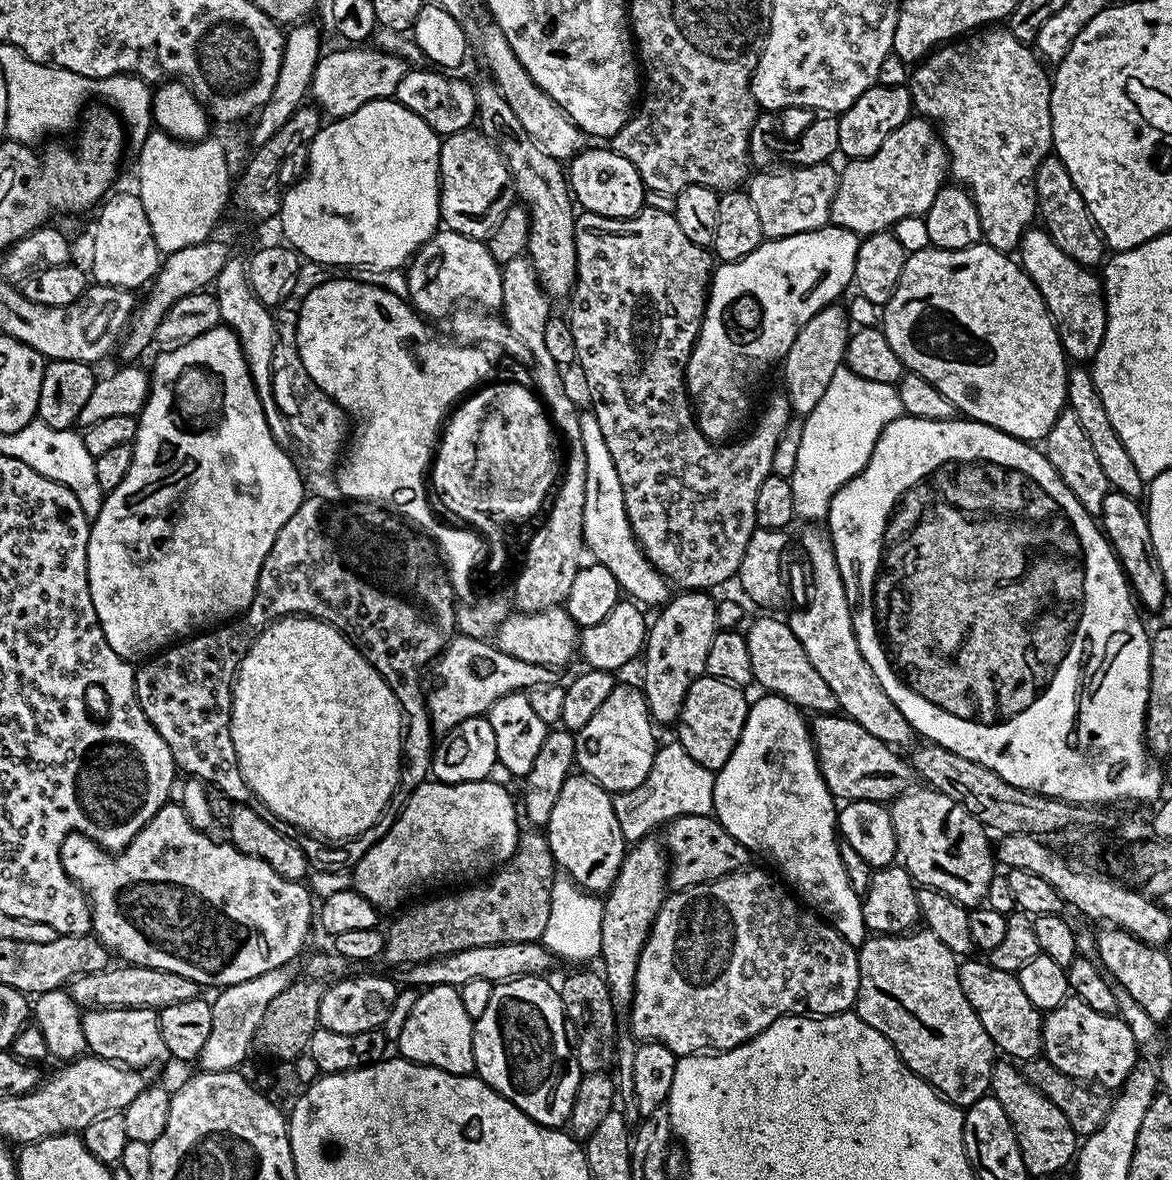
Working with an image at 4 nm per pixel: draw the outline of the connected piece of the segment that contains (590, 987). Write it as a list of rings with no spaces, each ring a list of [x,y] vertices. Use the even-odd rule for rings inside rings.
[[[599,971],[572,972],[558,984],[564,1015],[574,1033],[574,1051],[581,1073],[602,1072],[614,1064],[613,1049],[616,1047],[618,1017],[611,1004],[610,990]],[[576,1031],[576,1032],[575,1032]]]

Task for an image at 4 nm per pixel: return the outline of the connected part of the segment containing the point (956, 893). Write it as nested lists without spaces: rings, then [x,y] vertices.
[[[913,787],[890,804],[899,863],[919,887],[942,890],[942,894],[950,894],[954,902],[965,906],[979,905],[998,872],[993,841],[988,841],[985,827],[959,800],[932,787],[921,787]]]

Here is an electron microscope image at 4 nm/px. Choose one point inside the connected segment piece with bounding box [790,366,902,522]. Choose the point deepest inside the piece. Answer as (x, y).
(838, 436)

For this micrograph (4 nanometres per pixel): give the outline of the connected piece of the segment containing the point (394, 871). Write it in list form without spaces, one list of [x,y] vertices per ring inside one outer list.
[[[432,778],[418,785],[413,792],[407,793],[405,800],[408,801],[405,802],[400,817],[392,820],[390,830],[382,839],[374,842],[374,846],[370,846],[370,850],[366,850],[355,868],[351,869],[352,887],[377,910],[399,909],[409,903],[408,895],[427,880],[487,877],[516,853],[516,841],[522,831],[517,801],[516,804],[512,801],[508,790],[505,785],[496,784],[490,778],[461,784],[441,784],[439,780]]]

